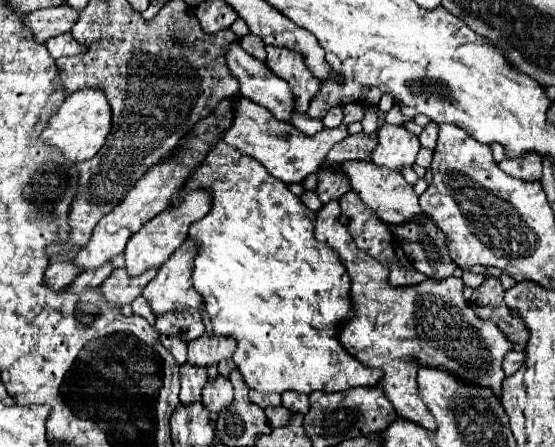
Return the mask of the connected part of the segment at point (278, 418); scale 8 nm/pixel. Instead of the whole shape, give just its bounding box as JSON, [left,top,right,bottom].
[266,407,290,427]

